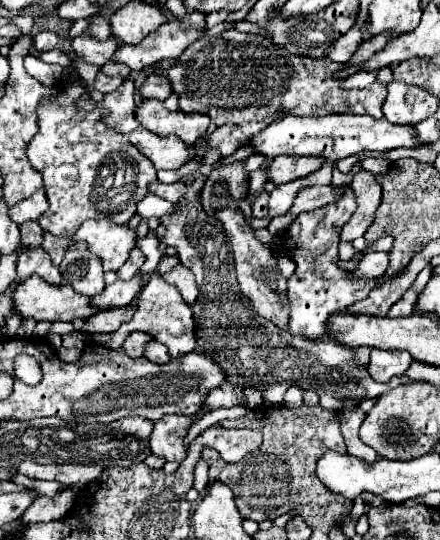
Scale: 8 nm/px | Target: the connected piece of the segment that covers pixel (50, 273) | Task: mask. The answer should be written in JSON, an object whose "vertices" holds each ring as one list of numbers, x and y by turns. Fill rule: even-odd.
{"vertices":[[39,247,33,251,23,251,17,261,17,275,19,279,25,279,25,271,35,271,39,277,43,277,49,285,61,285,61,273,51,263,49,255]]}

